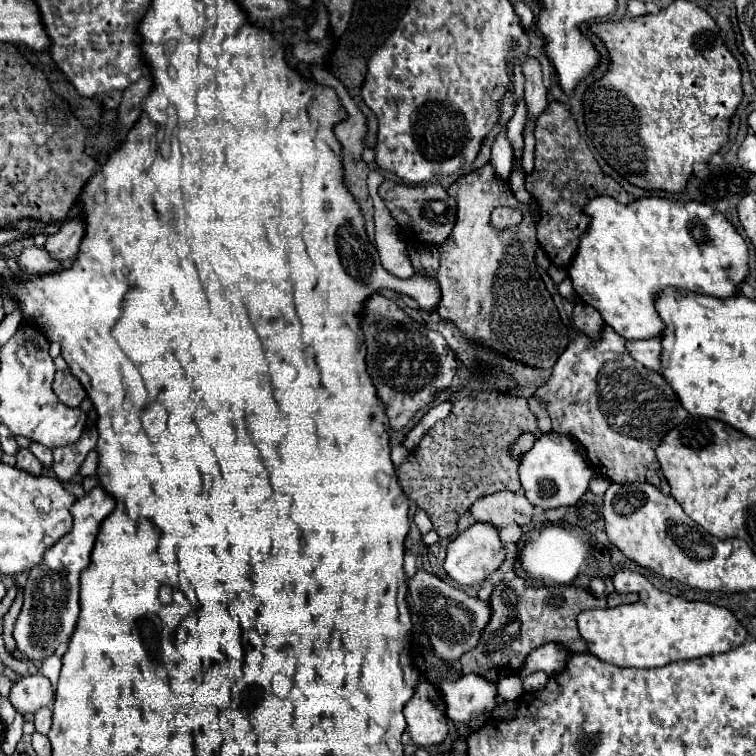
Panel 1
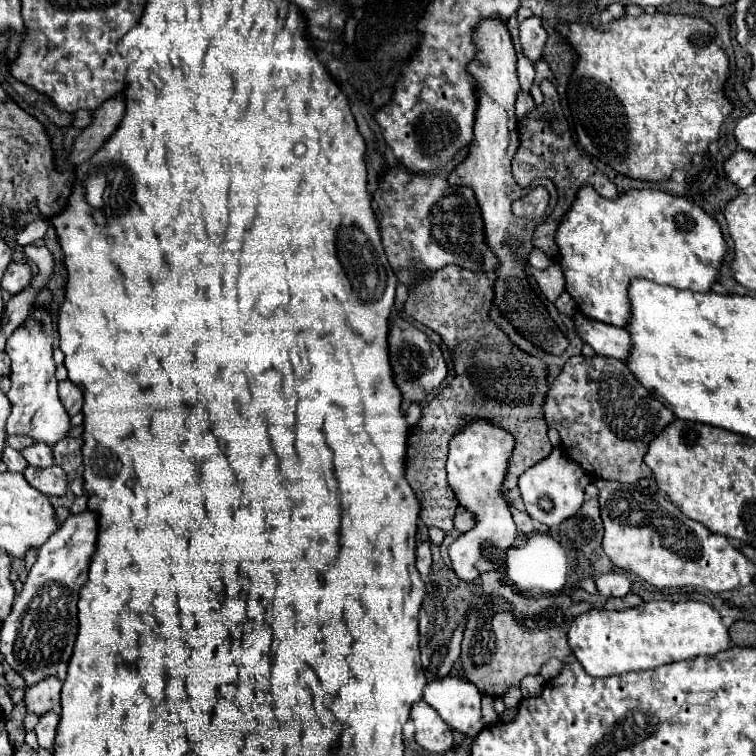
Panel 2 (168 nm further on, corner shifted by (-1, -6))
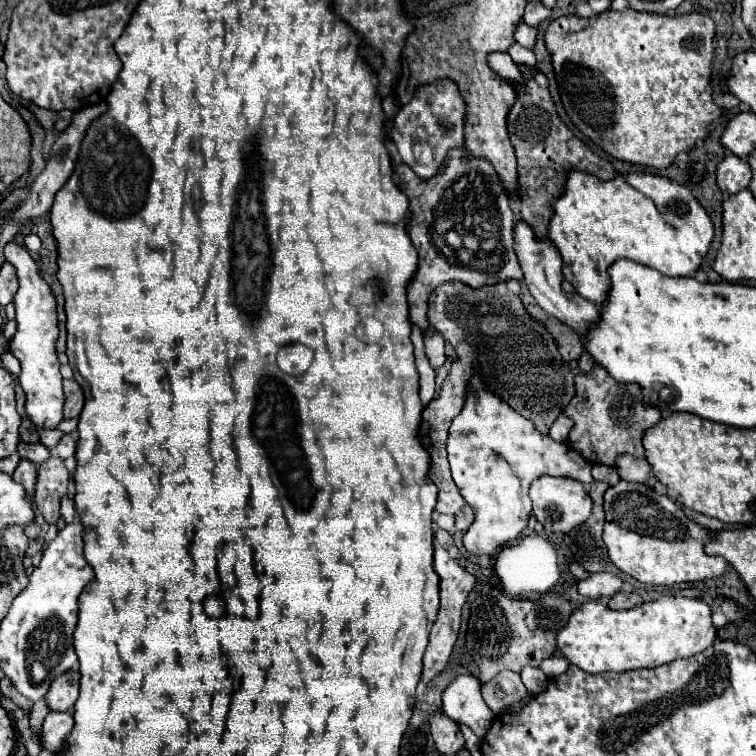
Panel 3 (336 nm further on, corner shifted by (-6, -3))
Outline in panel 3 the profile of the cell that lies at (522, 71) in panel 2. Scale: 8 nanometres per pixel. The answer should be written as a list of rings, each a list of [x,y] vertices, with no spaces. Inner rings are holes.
[[[518,22],[518,28],[514,30],[516,34],[516,42],[520,42],[524,48],[532,48],[534,40],[536,40],[536,30],[532,26],[528,26],[526,22]]]

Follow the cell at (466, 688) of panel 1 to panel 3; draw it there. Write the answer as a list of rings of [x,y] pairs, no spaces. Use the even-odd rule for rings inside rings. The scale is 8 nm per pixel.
[[[462,674],[442,694],[442,712],[458,722],[466,724],[478,738],[484,738],[494,714],[486,706],[480,694],[480,682],[472,674]]]

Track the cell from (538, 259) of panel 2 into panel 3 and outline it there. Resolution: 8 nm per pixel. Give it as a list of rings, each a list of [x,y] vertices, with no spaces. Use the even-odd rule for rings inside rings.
[[[518,220],[514,226],[514,250],[518,256],[520,268],[524,272],[524,282],[528,286],[530,294],[534,296],[536,304],[584,336],[592,328],[592,324],[598,322],[600,310],[596,304],[586,302],[580,294],[576,294],[576,292],[566,294],[562,290],[562,280],[564,280],[562,278],[562,258],[560,258],[556,246],[548,238],[538,238],[534,234],[534,230],[530,230],[530,226],[526,226],[526,222]]]

